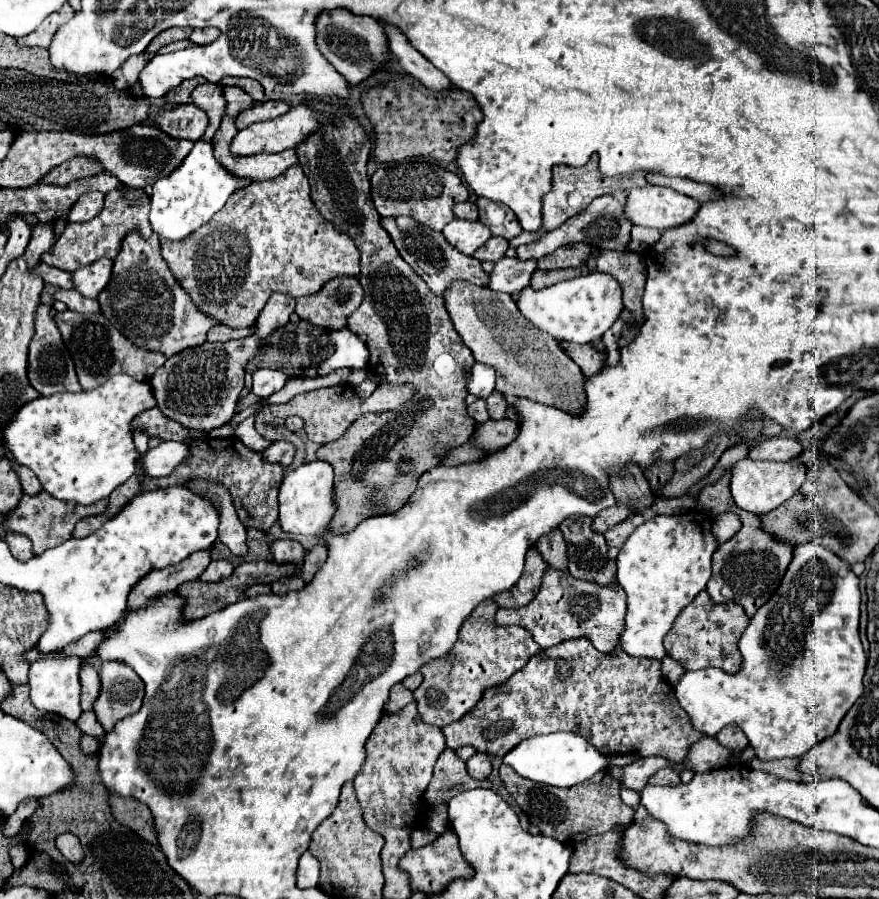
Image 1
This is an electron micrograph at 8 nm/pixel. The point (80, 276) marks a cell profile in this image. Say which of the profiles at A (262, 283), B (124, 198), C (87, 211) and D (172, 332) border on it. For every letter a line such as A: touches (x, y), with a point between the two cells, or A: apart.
A: apart
B: touches (93, 262)
C: apart
D: touches (108, 281)

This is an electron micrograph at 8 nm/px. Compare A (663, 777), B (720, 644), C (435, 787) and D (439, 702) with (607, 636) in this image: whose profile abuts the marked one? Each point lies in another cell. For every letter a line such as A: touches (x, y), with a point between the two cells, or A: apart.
A: apart
B: apart
C: apart
D: touches (520, 626)

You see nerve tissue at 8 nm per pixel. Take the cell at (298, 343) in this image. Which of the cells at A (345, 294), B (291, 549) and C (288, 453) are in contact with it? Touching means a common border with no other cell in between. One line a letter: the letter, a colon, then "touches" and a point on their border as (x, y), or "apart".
A: touches (316, 325)
B: apart
C: apart

